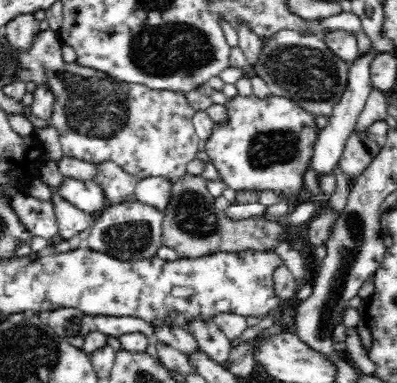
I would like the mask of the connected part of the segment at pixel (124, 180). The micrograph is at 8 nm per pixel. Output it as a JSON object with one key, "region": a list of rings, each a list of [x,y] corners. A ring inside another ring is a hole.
{"region":[[[111,160],[92,163],[94,165],[95,178],[93,182],[102,188],[103,196],[113,204],[126,202],[139,182],[133,174],[127,173]]]}

